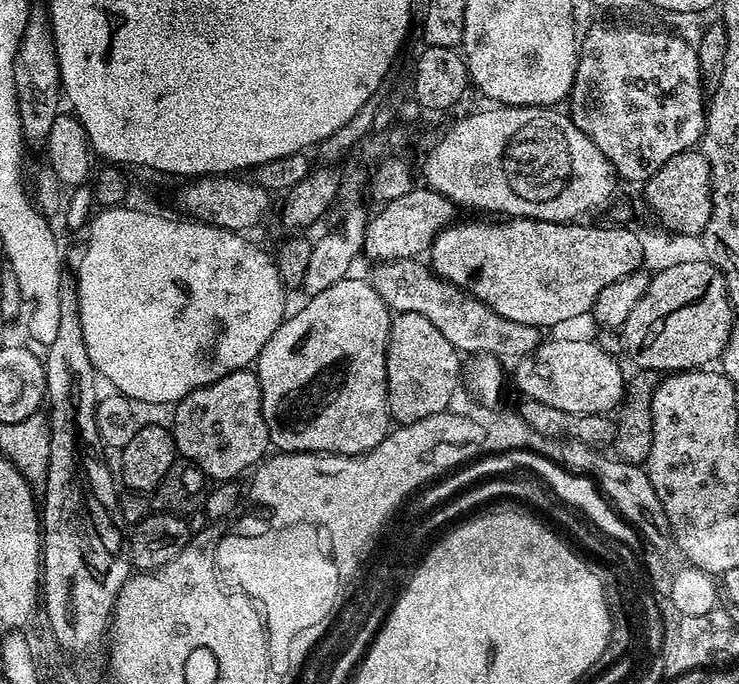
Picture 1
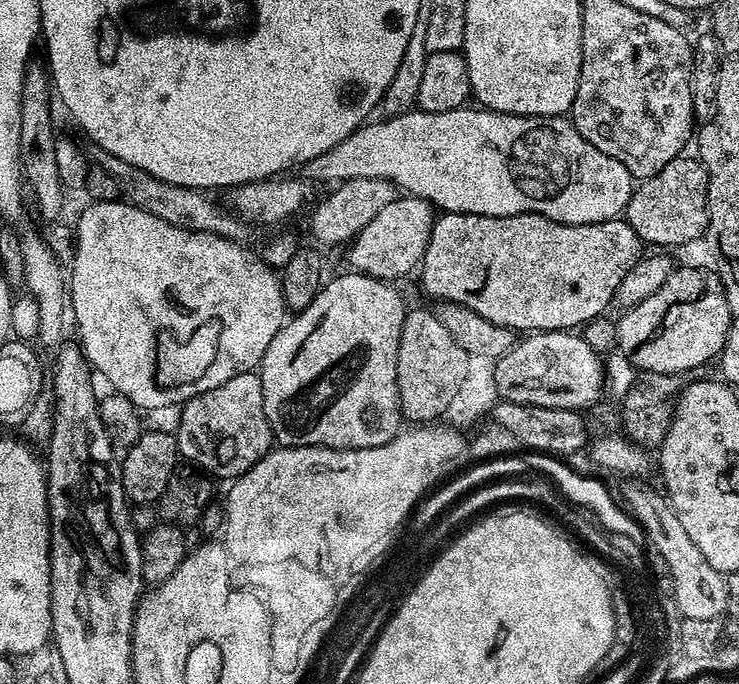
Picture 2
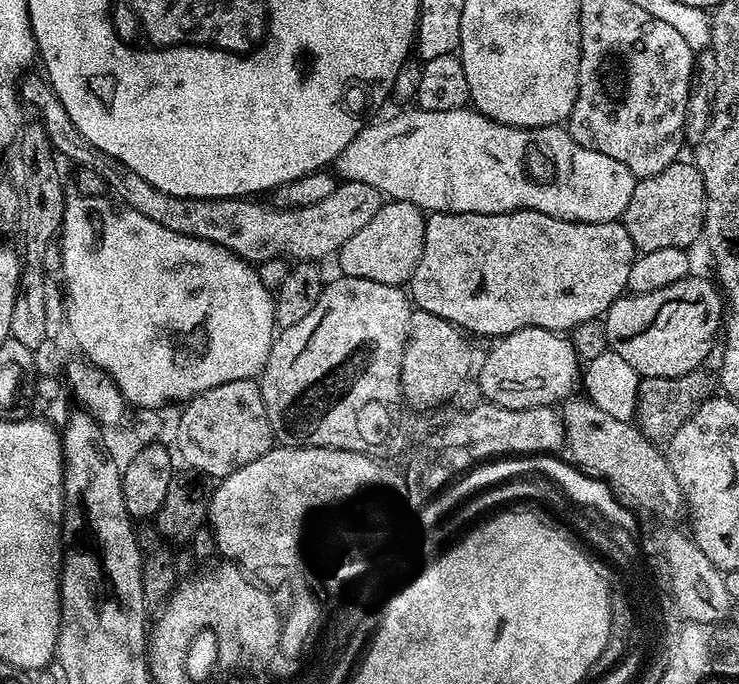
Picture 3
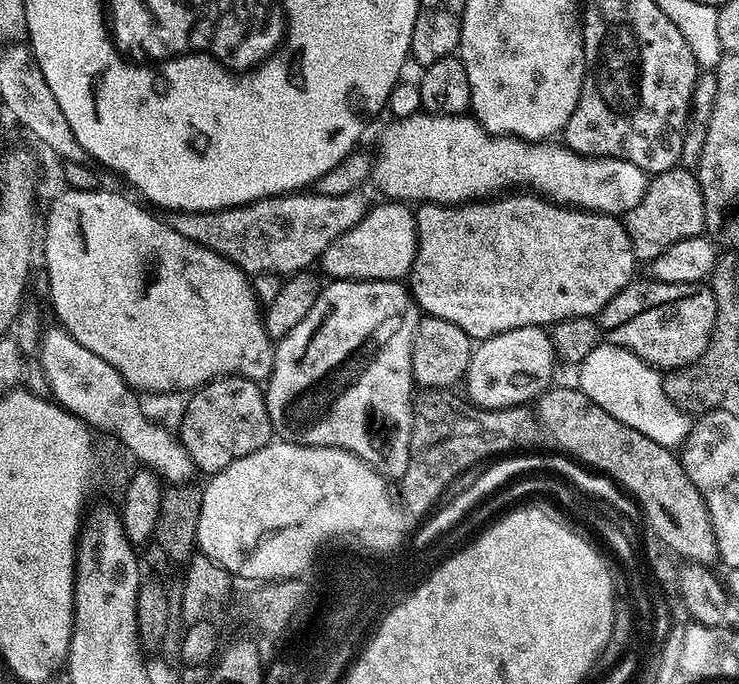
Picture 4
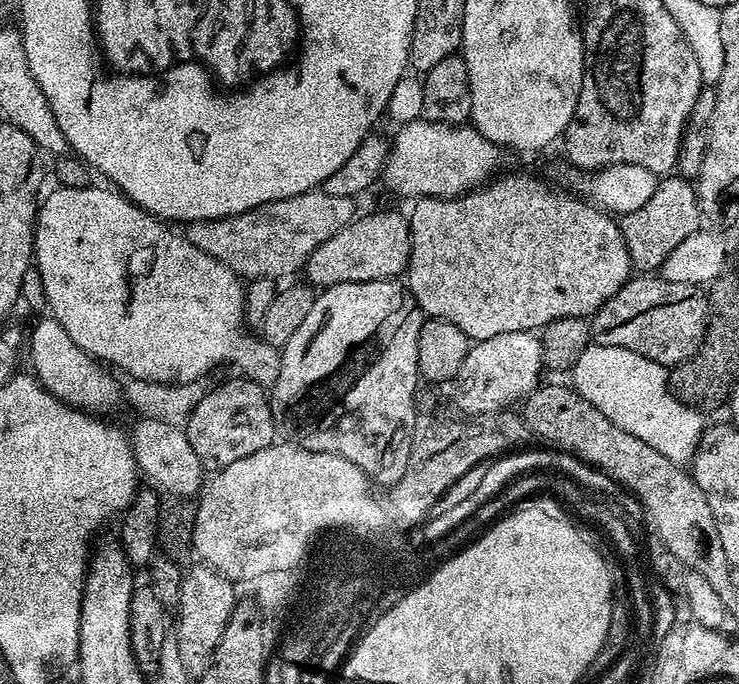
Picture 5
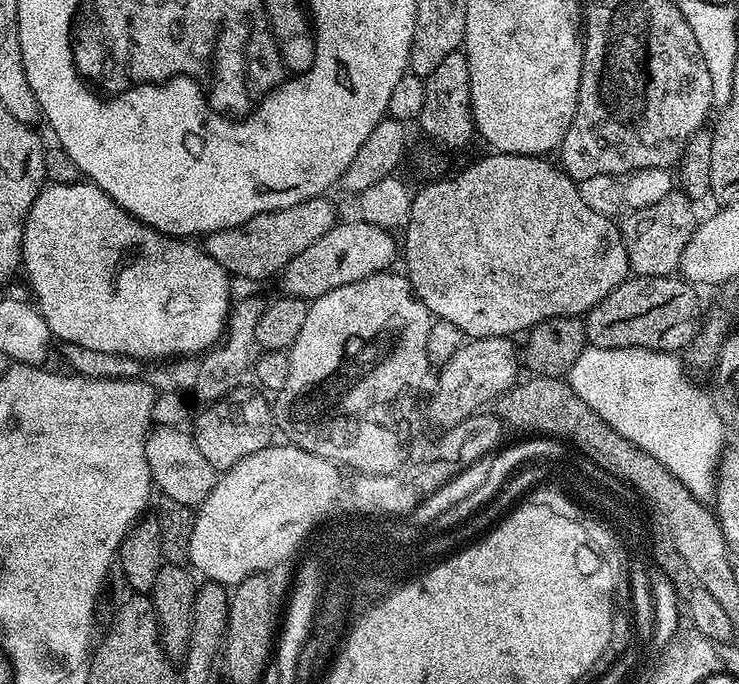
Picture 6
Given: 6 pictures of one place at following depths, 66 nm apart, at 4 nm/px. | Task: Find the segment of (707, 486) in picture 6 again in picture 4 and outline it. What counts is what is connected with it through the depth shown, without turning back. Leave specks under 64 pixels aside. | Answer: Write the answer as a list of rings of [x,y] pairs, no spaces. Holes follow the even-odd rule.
[[[601,342],[596,349],[586,355],[584,361],[578,364],[578,370],[580,370],[580,381],[578,381],[580,391],[584,392],[586,398],[592,403],[602,406],[602,410],[606,410],[606,414],[614,414],[614,418],[618,422],[626,422],[626,426],[634,426],[634,430],[638,430],[638,434],[646,434],[646,438],[654,438],[654,442],[658,442],[662,446],[676,450],[683,445],[684,439],[688,437],[690,417],[688,413],[677,410],[674,402],[670,402],[670,398],[666,398],[661,373],[651,364],[622,346]]]

